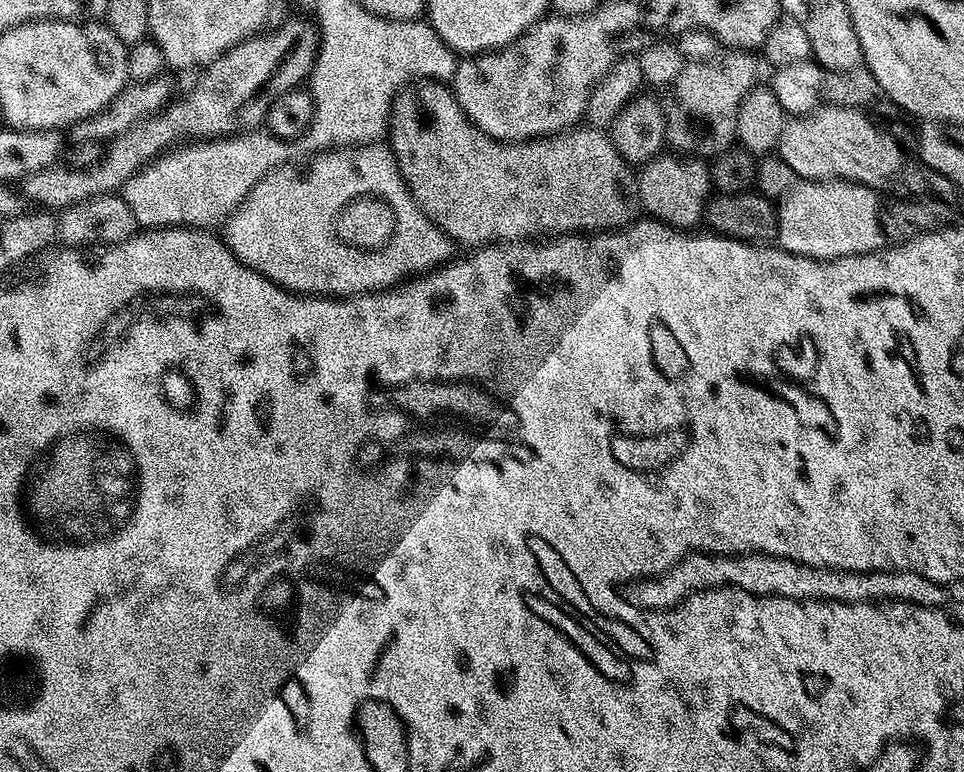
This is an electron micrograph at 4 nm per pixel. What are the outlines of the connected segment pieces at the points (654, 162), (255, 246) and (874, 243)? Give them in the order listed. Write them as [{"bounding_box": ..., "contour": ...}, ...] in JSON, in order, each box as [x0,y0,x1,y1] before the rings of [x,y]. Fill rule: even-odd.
[{"bounding_box":[636,154,710,230],"contour":[[[659,154],[651,158],[639,169],[636,182],[638,193],[638,204],[644,208],[649,217],[659,220],[662,224],[669,224],[671,228],[677,230],[692,230],[697,227],[696,223],[704,220],[704,209],[710,199],[710,168],[703,159],[685,158],[680,154]]]},{"bounding_box":[222,142,454,298],"contour":[[[377,142],[375,144],[361,144],[335,150],[324,150],[311,157],[305,168],[290,168],[281,166],[263,179],[257,181],[252,191],[238,208],[232,212],[226,221],[228,229],[222,233],[222,239],[232,251],[233,256],[244,265],[245,268],[253,268],[255,272],[261,272],[270,282],[274,282],[279,288],[287,292],[297,294],[311,294],[321,298],[351,298],[357,294],[369,292],[383,292],[417,274],[427,273],[435,270],[445,262],[453,259],[454,242],[446,233],[440,229],[427,214],[416,205],[416,200],[408,193],[408,187],[400,177],[400,167],[396,165],[396,155],[392,153],[387,143]]]},{"bounding_box":[774,180,886,260],"contour":[[[806,180],[797,182],[779,201],[776,209],[776,235],[774,237],[775,243],[783,248],[785,252],[790,254],[798,254],[799,256],[809,256],[815,260],[837,260],[843,256],[857,256],[858,254],[866,254],[867,252],[879,252],[881,248],[885,247],[886,237],[884,228],[880,224],[880,205],[882,203],[881,197],[876,197],[877,189],[867,184],[855,184],[849,180]]]}]

